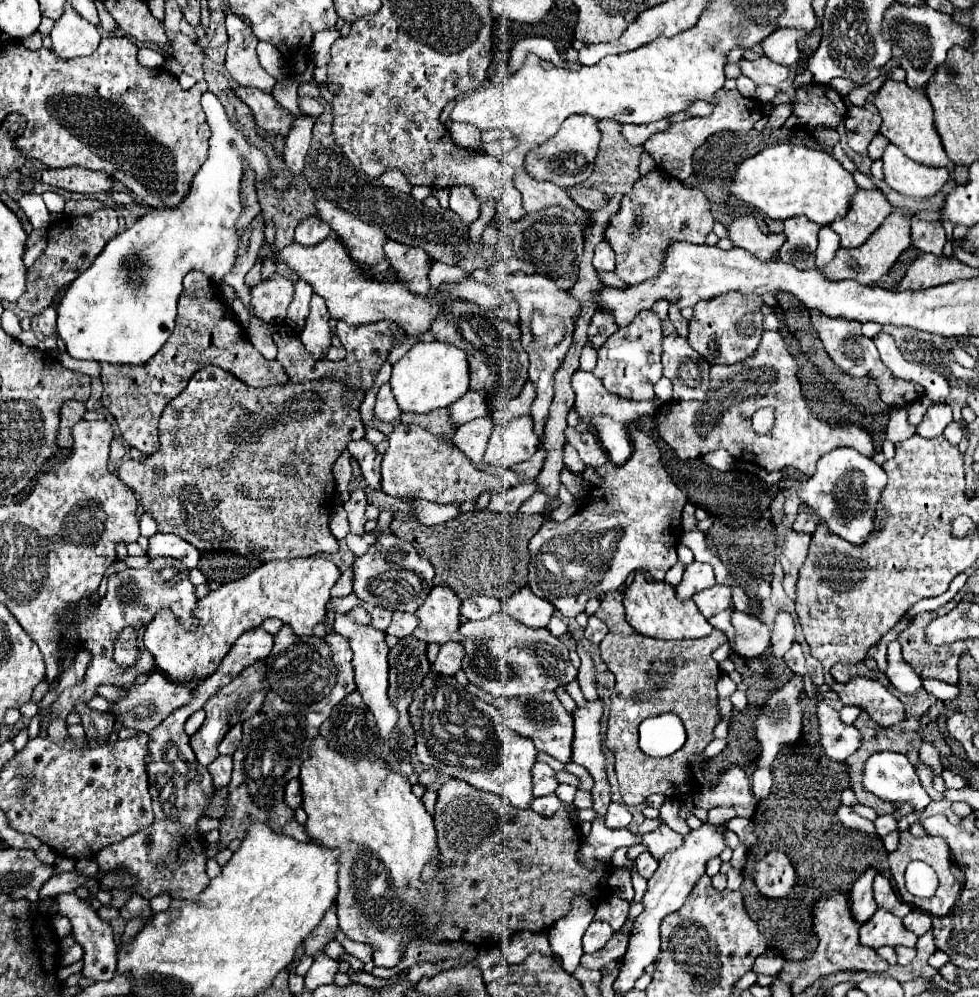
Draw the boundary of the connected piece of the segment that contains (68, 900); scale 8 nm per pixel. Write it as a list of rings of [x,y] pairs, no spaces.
[[[61,893],[57,897],[59,897],[59,909],[61,909],[59,913],[71,919],[73,937],[85,949],[83,977],[93,977],[95,981],[111,981],[117,975],[117,945],[113,941],[111,925],[101,921],[97,917],[97,913],[83,899],[79,899],[75,893]]]

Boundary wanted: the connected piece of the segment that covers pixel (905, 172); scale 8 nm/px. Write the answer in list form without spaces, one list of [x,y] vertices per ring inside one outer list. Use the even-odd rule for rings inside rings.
[[[887,145],[885,149],[883,171],[885,183],[893,191],[909,197],[933,197],[949,179],[947,169],[919,165],[895,145]]]

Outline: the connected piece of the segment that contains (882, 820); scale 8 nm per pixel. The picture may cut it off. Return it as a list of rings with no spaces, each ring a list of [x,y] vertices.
[[[881,815],[875,819],[875,827],[877,827],[877,833],[885,837],[891,831],[897,831],[897,819],[893,815]]]

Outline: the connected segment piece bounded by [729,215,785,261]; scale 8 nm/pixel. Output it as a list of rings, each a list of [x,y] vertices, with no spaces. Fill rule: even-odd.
[[[737,217],[733,221],[733,225],[729,227],[729,239],[733,241],[735,247],[741,247],[749,253],[753,253],[755,257],[769,261],[773,259],[773,255],[781,249],[781,245],[785,243],[785,235],[779,233],[769,233],[763,235],[757,227],[755,217]]]

